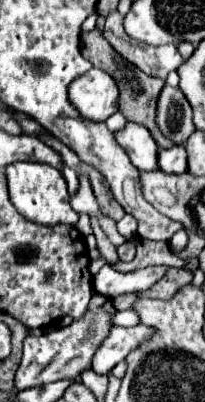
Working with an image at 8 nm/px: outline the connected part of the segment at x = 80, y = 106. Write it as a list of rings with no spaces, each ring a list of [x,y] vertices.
[[[91,68],[87,74],[69,84],[69,102],[91,122],[105,122],[111,114],[115,114],[117,98],[119,90],[115,80],[99,68]]]

